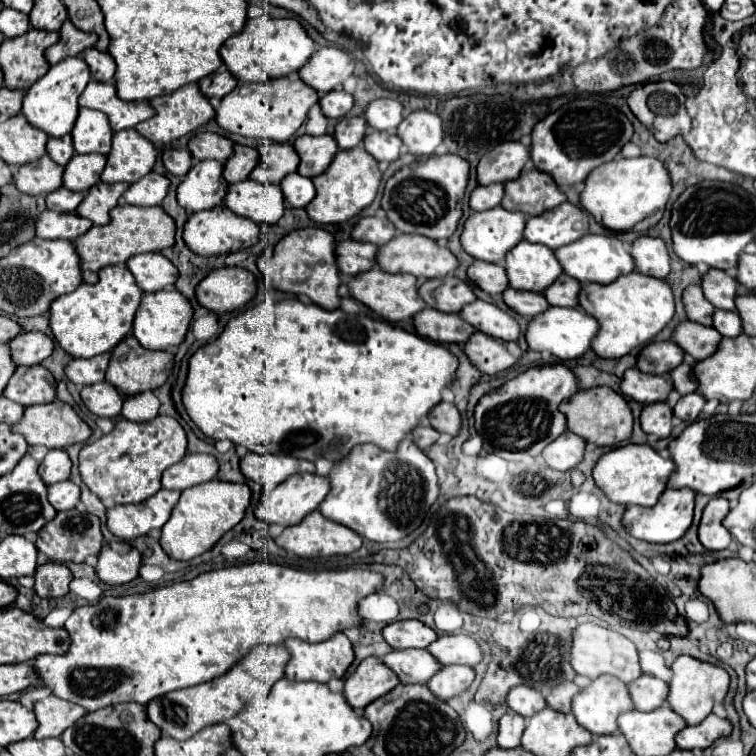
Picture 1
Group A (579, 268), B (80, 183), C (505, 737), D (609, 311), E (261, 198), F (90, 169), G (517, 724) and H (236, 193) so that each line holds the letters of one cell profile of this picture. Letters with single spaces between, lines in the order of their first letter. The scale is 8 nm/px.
A
B F
C G
D
E H

